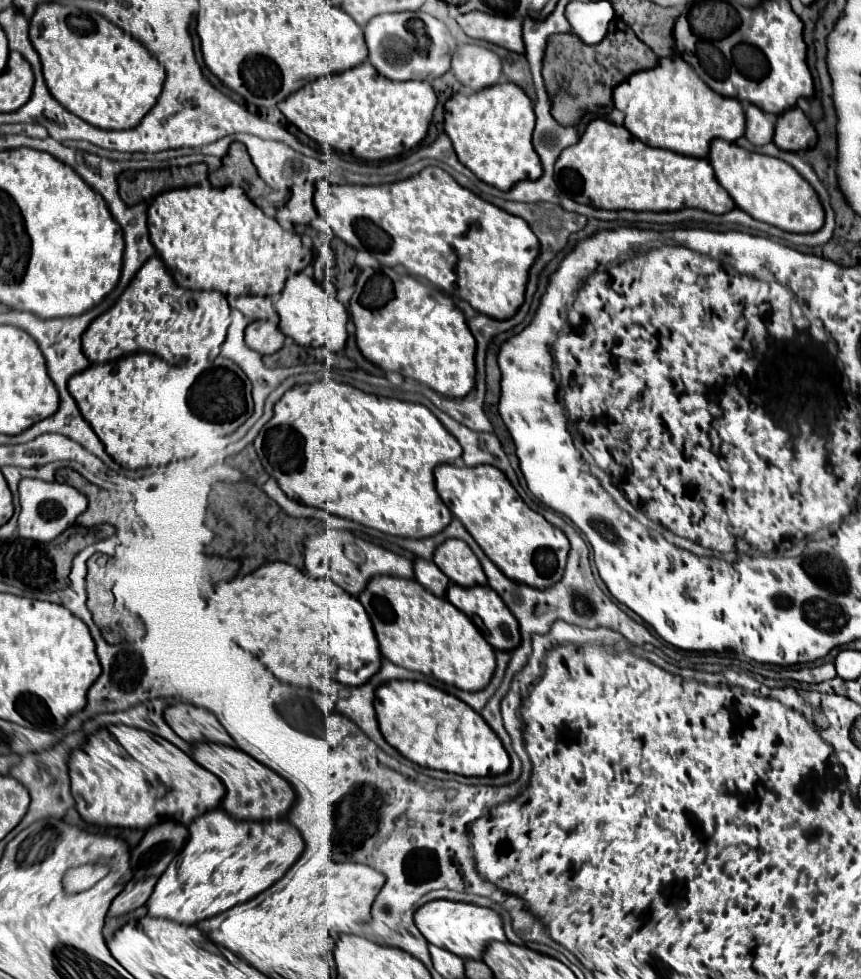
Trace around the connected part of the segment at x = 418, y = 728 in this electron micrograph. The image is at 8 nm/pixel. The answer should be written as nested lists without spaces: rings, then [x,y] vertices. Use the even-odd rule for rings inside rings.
[[[394,679],[374,691],[374,709],[384,739],[408,761],[466,777],[500,775],[510,767],[496,733],[482,721],[482,715],[464,701],[424,681]]]

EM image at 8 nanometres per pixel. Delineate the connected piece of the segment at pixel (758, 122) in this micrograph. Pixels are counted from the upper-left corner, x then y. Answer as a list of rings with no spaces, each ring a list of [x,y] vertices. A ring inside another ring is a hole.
[[[746,105],[746,133],[744,133],[744,137],[754,145],[770,143],[772,135],[774,135],[774,122],[777,116],[769,114],[769,118],[762,109],[758,109],[754,105]]]

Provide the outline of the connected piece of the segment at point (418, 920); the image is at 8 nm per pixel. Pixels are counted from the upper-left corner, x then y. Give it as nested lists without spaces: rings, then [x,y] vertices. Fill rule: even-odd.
[[[430,901],[414,913],[414,923],[428,943],[434,943],[440,949],[446,949],[462,959],[480,959],[486,945],[492,941],[508,941],[502,927],[502,917],[488,907],[458,903],[458,901]]]

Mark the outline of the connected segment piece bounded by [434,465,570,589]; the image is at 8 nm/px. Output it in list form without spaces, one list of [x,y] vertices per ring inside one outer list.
[[[438,465],[434,477],[440,499],[506,577],[536,589],[546,589],[562,579],[570,549],[566,535],[532,511],[500,469],[492,465]]]

